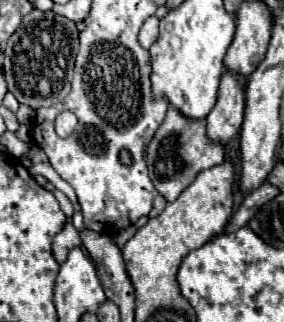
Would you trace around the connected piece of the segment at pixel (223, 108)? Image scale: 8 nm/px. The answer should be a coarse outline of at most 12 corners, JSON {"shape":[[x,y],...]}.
{"shape":[[222,74],[206,138],[228,144],[242,126],[246,80]]}

